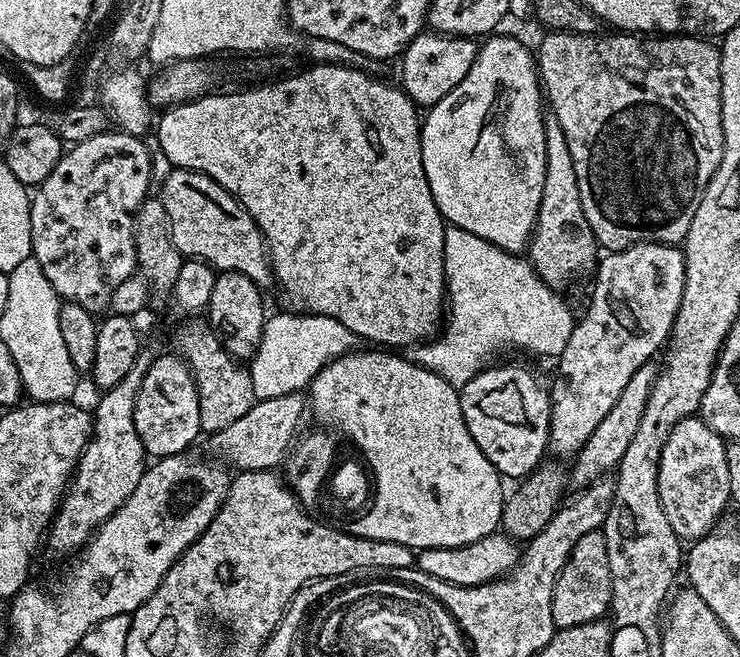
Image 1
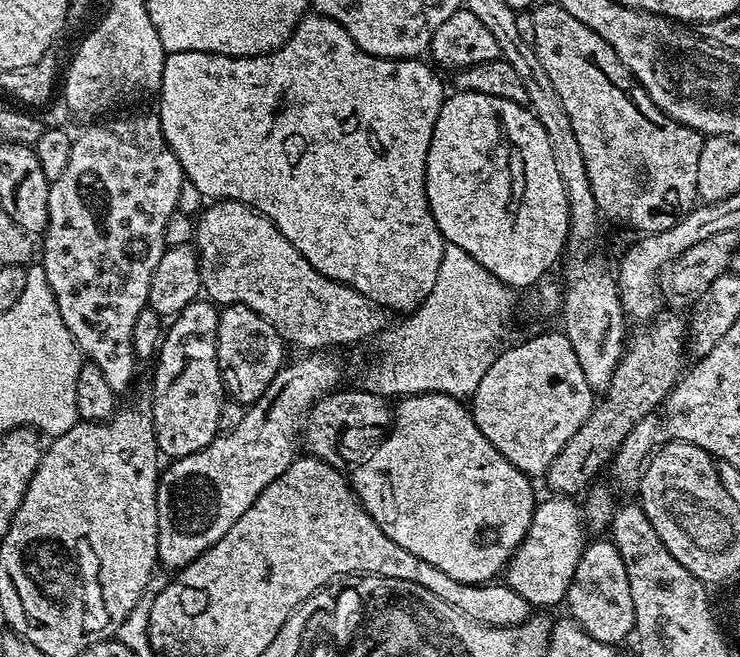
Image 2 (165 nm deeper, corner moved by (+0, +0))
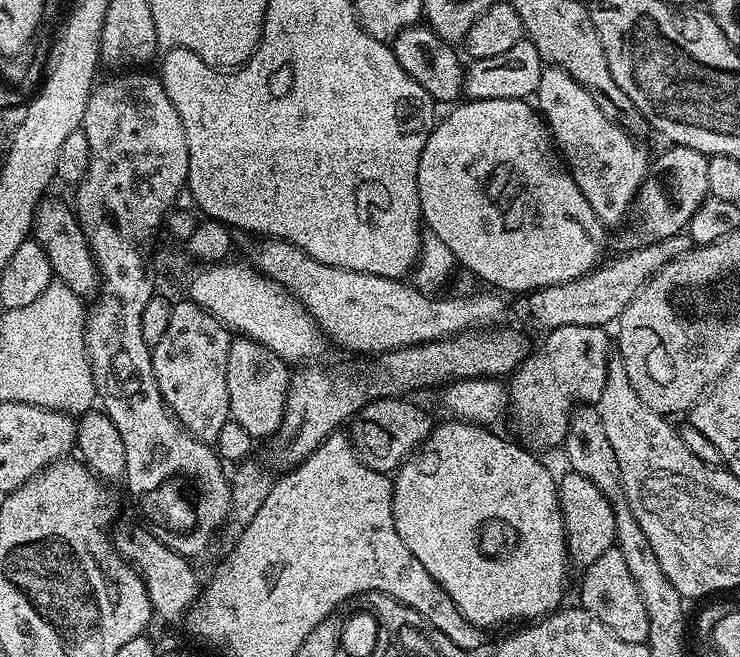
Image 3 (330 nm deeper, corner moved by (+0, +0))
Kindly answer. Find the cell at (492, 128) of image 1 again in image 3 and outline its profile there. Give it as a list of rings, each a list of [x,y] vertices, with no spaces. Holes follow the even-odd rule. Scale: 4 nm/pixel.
[[[506,98],[497,100],[469,99],[467,102],[457,103],[452,110],[453,112],[445,120],[443,117],[432,129],[430,138],[422,150],[422,158],[418,162],[418,194],[420,195],[420,215],[427,231],[433,236],[442,238],[442,242],[446,242],[446,246],[450,246],[457,265],[461,269],[469,268],[478,279],[488,283],[485,285],[504,294],[509,294],[508,292],[527,294],[535,292],[537,288],[566,284],[571,280],[579,279],[580,276],[587,275],[597,267],[602,260],[600,255],[604,252],[605,225],[601,224],[599,218],[594,214],[594,210],[590,210],[590,202],[586,202],[582,190],[578,190],[567,164],[564,163],[554,147],[547,123],[542,119],[539,111],[527,99],[507,100]]]

